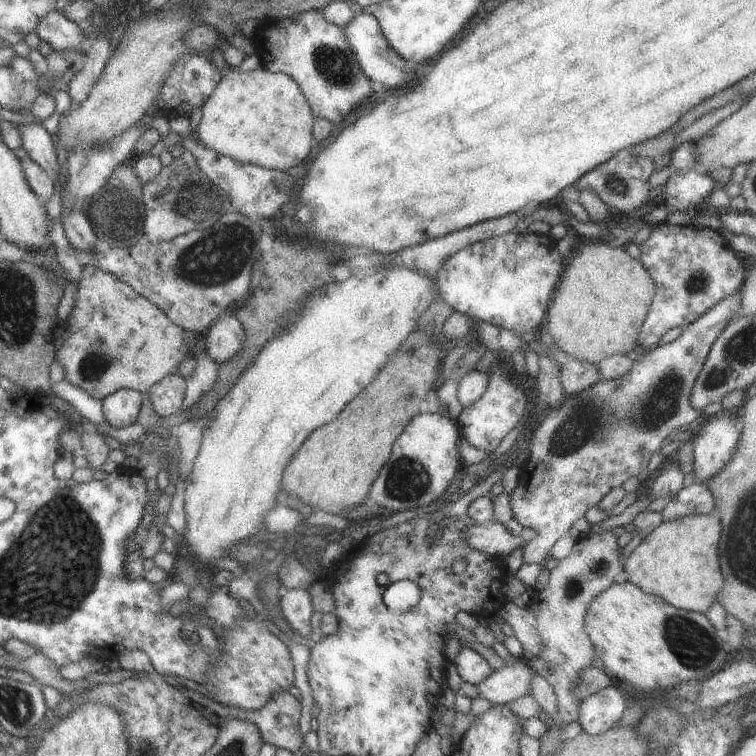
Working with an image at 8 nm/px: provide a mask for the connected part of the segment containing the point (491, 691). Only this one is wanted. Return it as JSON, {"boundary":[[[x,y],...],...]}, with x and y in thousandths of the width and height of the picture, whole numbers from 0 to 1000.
{"boundary":[[[684,874],[667,878],[660,886],[627,905],[631,922],[652,933],[668,933],[688,921],[700,918],[700,902],[708,886]]]}

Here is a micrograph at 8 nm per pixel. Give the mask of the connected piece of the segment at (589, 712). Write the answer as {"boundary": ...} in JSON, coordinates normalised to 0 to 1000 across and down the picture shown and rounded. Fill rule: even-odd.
{"boundary":[[[806,906],[767,926],[762,955],[776,971],[800,968],[816,958],[829,930],[820,911]]]}

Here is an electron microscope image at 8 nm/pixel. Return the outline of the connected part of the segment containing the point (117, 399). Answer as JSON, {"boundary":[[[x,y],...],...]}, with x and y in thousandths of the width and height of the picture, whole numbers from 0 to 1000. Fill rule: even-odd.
{"boundary":[[[171,513],[152,516],[134,528],[134,546],[143,561],[163,566],[176,561],[187,538],[188,520]]]}

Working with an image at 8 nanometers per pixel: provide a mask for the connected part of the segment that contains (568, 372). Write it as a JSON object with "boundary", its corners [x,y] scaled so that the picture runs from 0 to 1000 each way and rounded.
{"boundary":[[[765,476],[747,480],[741,488],[741,508],[749,522],[763,521],[782,508],[795,504],[790,497],[786,481],[776,481]]]}

